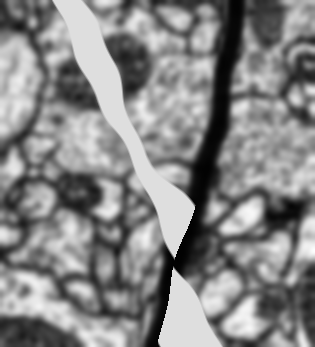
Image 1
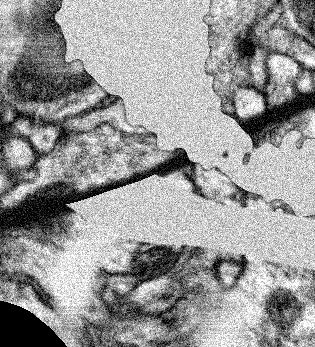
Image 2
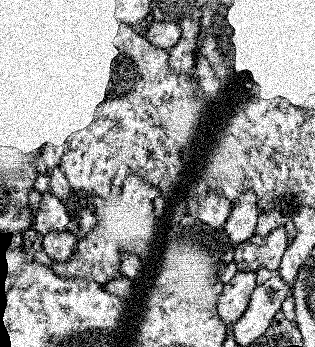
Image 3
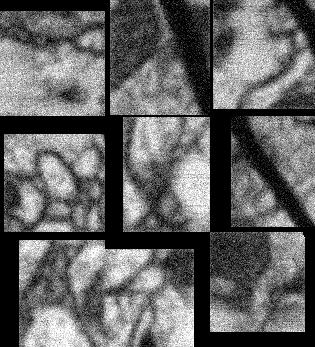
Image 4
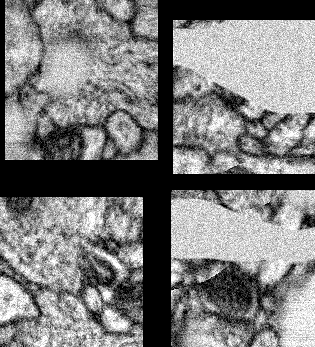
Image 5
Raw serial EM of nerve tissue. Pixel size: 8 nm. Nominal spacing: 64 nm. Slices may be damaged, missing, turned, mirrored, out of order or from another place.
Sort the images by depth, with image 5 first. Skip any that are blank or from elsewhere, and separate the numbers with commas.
5, 1, 3, 2, 4

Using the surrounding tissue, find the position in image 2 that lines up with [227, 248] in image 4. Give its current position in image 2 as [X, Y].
[48, 38]

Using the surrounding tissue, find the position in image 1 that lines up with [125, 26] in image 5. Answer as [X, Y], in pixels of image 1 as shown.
[183, 39]

